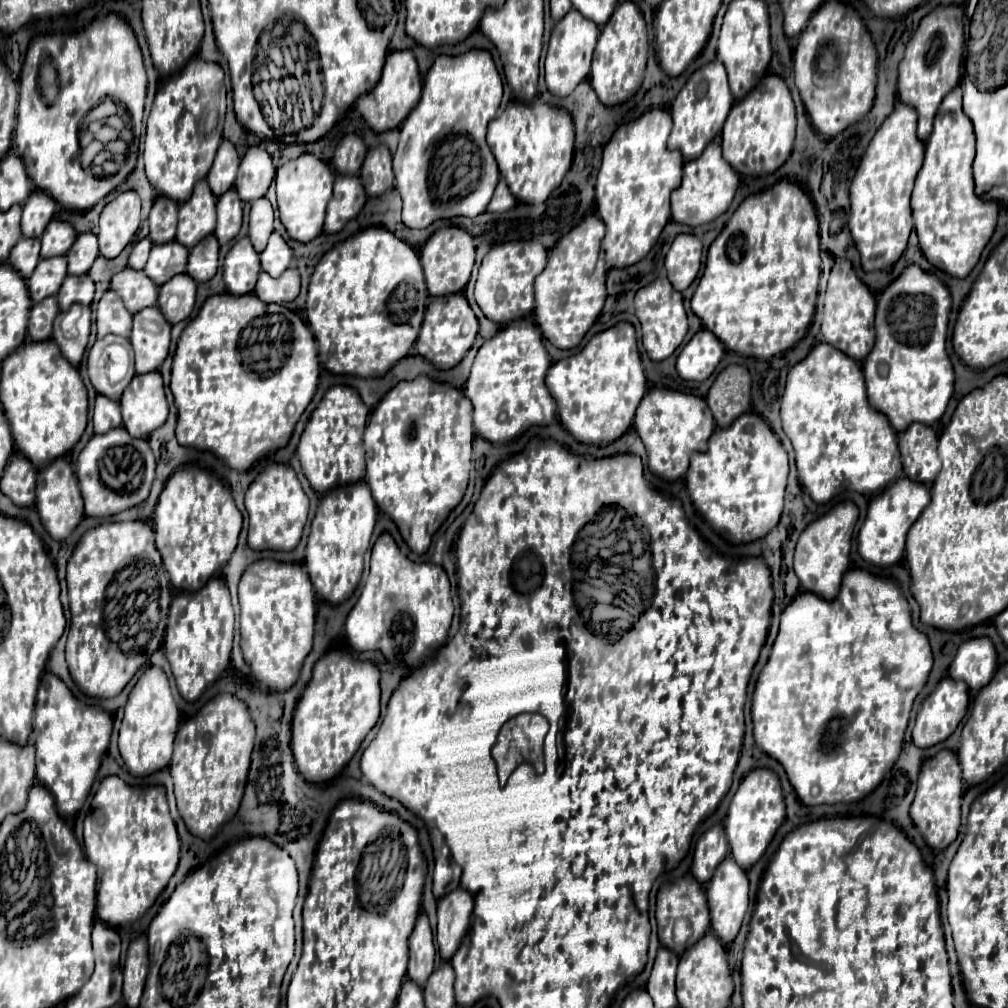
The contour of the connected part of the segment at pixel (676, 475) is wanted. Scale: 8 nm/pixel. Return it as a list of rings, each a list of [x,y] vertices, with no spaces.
[[[655,388],[649,390],[639,404],[635,428],[645,444],[649,470],[667,482],[675,482],[687,474],[691,454],[707,450],[707,440],[715,430],[715,418],[703,398]]]

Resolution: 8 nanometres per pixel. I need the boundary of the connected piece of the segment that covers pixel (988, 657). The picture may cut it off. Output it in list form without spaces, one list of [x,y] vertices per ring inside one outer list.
[[[975,638],[963,642],[957,650],[957,656],[949,668],[949,676],[953,680],[963,680],[971,694],[977,694],[983,686],[987,686],[995,674],[997,654],[989,638]]]

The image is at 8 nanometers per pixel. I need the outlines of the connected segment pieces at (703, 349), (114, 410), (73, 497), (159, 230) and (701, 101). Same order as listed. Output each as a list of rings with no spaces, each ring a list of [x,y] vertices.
[[[701,330],[679,354],[677,372],[683,380],[703,382],[715,372],[717,364],[723,358],[723,352],[725,352],[723,344],[719,344],[719,340],[711,336],[711,332]]]
[[[97,396],[95,412],[93,412],[93,426],[95,426],[95,434],[105,434],[111,428],[119,428],[121,426],[119,402],[109,400],[107,396]]]
[[[65,458],[55,460],[47,468],[39,472],[37,480],[37,512],[41,518],[41,524],[49,532],[49,536],[57,542],[63,542],[81,522],[83,518],[83,498],[79,492],[79,482],[75,480],[75,472],[71,470],[69,462]]]
[[[159,196],[151,208],[149,214],[149,238],[153,244],[167,244],[175,240],[177,232],[177,204],[173,200],[167,200],[165,196]]]
[[[719,60],[703,66],[697,70],[683,90],[677,94],[677,98],[671,104],[671,116],[673,116],[673,130],[667,142],[669,150],[679,150],[685,160],[695,160],[701,156],[705,146],[713,142],[725,124],[725,118],[733,106],[733,96],[727,84],[727,72]]]

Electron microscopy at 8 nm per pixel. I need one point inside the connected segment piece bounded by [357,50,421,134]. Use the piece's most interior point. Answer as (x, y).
(398, 91)

